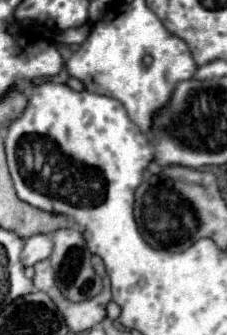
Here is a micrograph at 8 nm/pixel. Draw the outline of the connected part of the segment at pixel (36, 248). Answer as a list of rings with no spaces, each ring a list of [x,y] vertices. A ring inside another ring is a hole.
[[[37,234],[25,240],[25,248],[21,252],[23,266],[35,266],[41,260],[47,260],[51,254],[51,238],[47,234]]]

